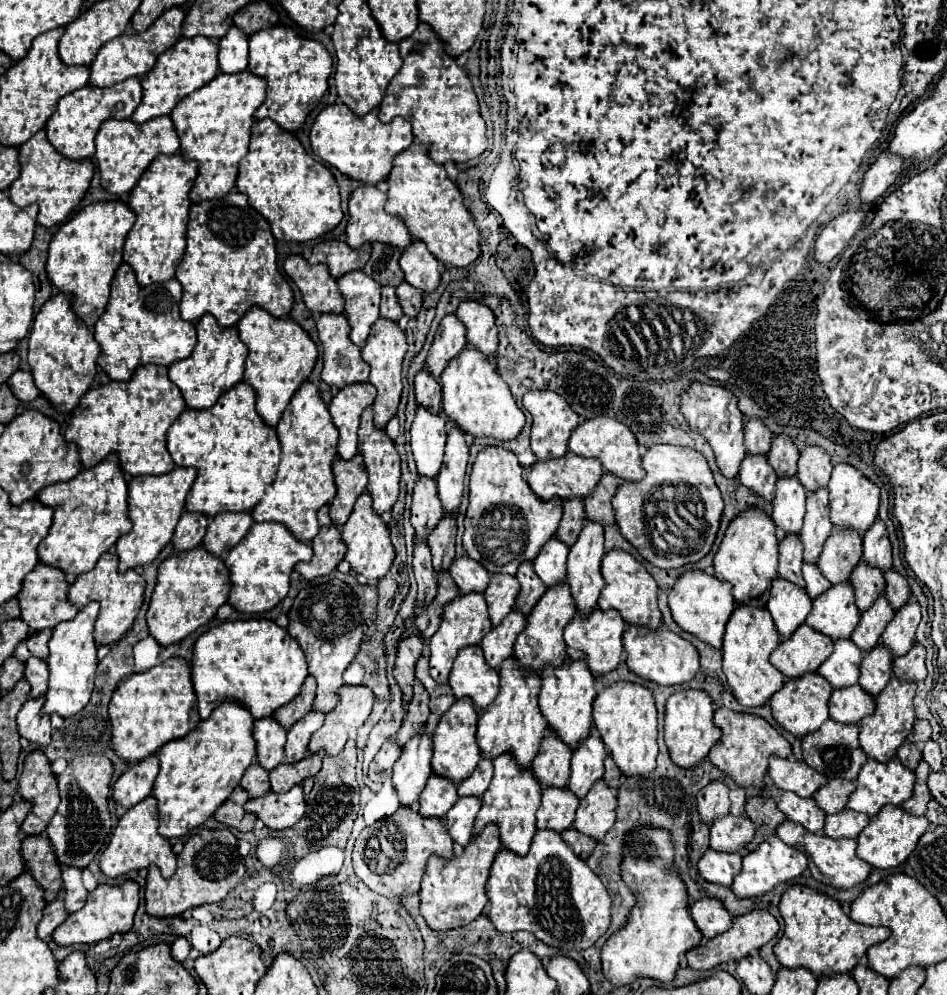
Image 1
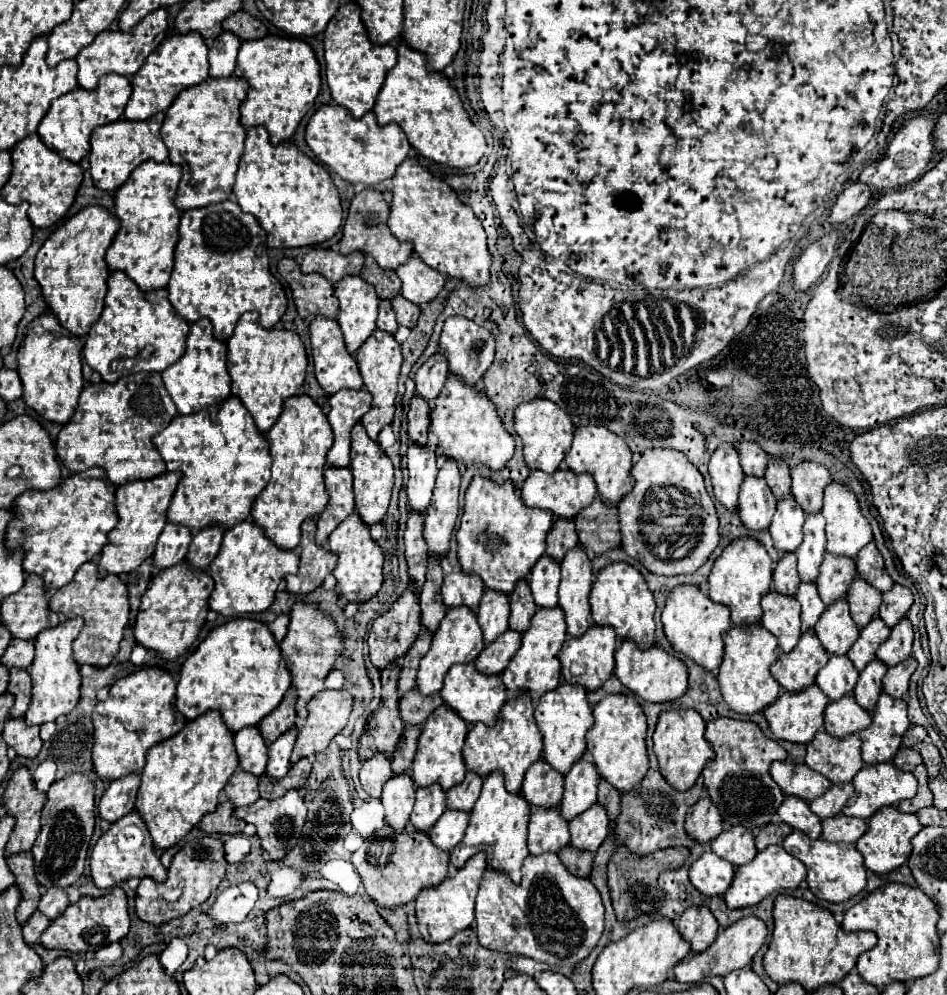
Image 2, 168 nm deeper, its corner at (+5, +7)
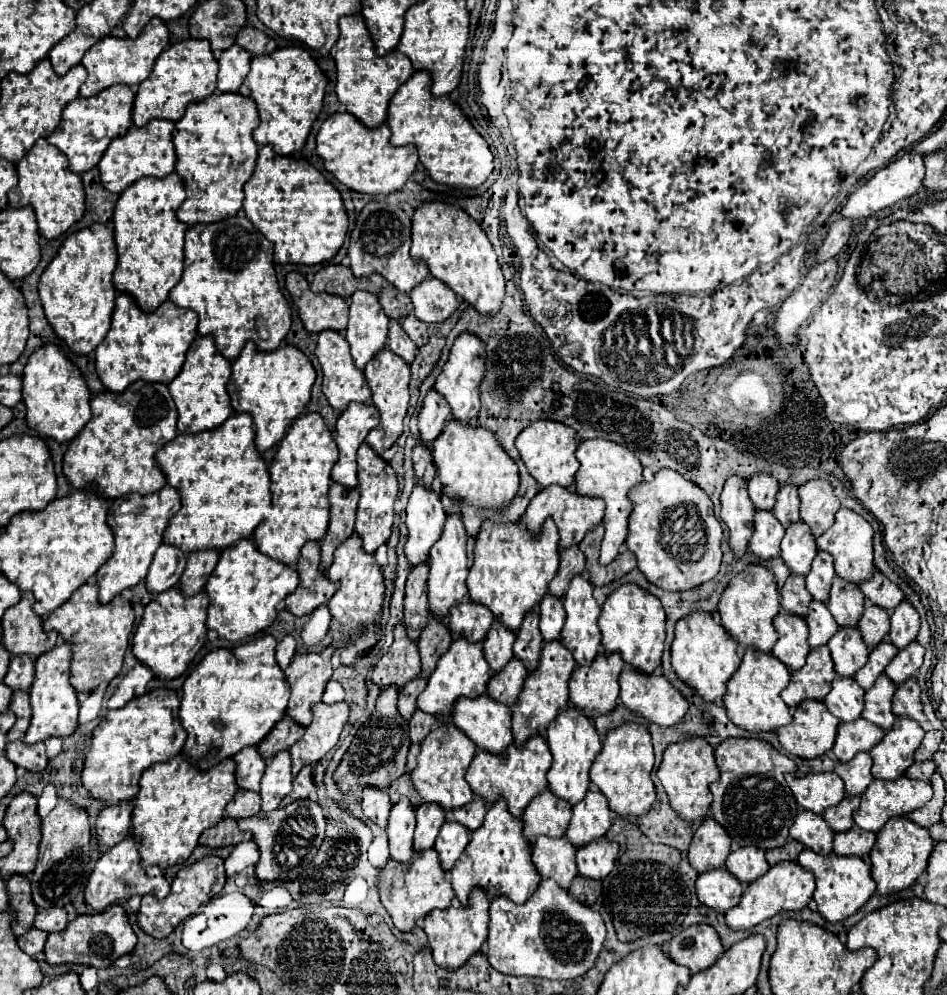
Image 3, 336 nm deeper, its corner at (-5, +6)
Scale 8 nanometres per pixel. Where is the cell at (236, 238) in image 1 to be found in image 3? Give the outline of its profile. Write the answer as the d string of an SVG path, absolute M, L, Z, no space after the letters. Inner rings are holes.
M228 218L212 226L192 226L186 232L184 272L182 280L170 290L170 300L180 308L190 308L198 314L198 334L212 336L218 352L226 360L236 360L246 342L254 342L260 352L276 350L290 330L290 304L282 296L272 264L272 242L254 230L248 218Z

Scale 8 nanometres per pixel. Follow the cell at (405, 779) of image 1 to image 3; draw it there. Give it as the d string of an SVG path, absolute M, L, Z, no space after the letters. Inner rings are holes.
M402 796L400 802L392 808L388 818L388 844L390 844L390 858L398 864L406 864L412 858L412 836L414 836L414 812L416 808L410 806L408 798Z

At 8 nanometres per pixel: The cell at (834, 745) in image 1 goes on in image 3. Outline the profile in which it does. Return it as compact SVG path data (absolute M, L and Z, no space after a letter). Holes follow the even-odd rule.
M858 754L858 758L852 758L850 762L836 762L834 772L844 780L848 796L860 796L874 780L870 768L872 768L870 754Z

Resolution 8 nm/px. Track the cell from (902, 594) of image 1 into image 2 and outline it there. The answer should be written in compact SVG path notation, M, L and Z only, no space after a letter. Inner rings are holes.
M896 583L890 591L886 591L882 595L882 605L880 605L878 615L892 627L892 625L896 625L896 621L900 621L900 617L904 617L908 613L910 605L912 605L910 589Z

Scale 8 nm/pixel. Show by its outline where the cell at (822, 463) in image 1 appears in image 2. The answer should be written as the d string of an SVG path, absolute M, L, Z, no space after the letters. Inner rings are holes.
M802 461L792 469L792 495L804 507L804 513L822 509L822 491L830 481L828 469L814 461Z

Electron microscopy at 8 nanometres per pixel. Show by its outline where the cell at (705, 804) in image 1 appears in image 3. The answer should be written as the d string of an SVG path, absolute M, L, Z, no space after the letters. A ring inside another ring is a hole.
M706 818L706 822L702 822L694 832L694 838L690 844L688 860L692 868L698 874L722 868L730 854L730 842L732 840L722 830L722 826L718 826L714 818Z

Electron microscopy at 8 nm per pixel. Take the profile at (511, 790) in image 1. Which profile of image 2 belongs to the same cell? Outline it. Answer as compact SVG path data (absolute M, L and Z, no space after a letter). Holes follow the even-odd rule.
M492 771L488 777L484 777L482 793L470 813L470 825L466 829L464 839L450 853L452 865L462 867L474 853L486 851L490 867L494 867L498 871L506 871L514 881L520 881L520 877L522 877L520 867L522 867L524 857L528 855L528 847L526 847L528 817L530 817L530 805L522 797L522 793L506 791L502 773Z

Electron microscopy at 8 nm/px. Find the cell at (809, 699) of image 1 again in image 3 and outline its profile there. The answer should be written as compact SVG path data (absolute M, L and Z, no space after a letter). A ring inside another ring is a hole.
M802 702L794 712L792 724L778 730L778 740L792 756L820 758L832 750L838 724L838 718L826 710L824 702Z

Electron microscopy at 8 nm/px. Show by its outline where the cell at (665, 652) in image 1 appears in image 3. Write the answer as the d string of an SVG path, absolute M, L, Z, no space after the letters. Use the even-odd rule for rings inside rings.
M624 666L622 674L620 674L620 702L634 714L646 718L652 724L658 724L662 728L670 728L682 722L686 710L688 710L688 702L684 700L684 696L664 678L664 676L650 676L650 678L642 678L642 674L634 674L634 670L630 670L630 666Z

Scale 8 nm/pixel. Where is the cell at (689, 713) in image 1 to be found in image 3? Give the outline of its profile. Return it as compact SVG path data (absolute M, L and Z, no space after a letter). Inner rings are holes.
M692 738L690 742L678 742L674 746L668 746L664 752L662 766L658 768L656 776L660 778L660 782L668 794L668 802L670 802L672 810L682 820L694 824L694 822L702 822L704 818L708 818L710 804L712 804L710 784L720 778L720 770L714 762L712 746L706 746L706 742L702 742L702 738Z

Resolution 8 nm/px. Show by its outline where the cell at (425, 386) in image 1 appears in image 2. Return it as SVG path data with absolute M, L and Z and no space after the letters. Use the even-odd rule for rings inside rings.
M414 395L410 401L410 411L408 411L410 439L424 445L428 439L428 427L430 427L430 405L424 397Z

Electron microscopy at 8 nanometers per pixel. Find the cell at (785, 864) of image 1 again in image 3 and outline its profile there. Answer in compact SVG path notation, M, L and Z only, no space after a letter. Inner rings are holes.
M780 862L772 866L762 878L758 878L758 882L752 882L744 890L742 902L734 910L726 912L726 926L730 930L750 930L776 914L800 912L812 900L814 888L814 876L810 872L802 870L802 866L798 866L796 862Z

